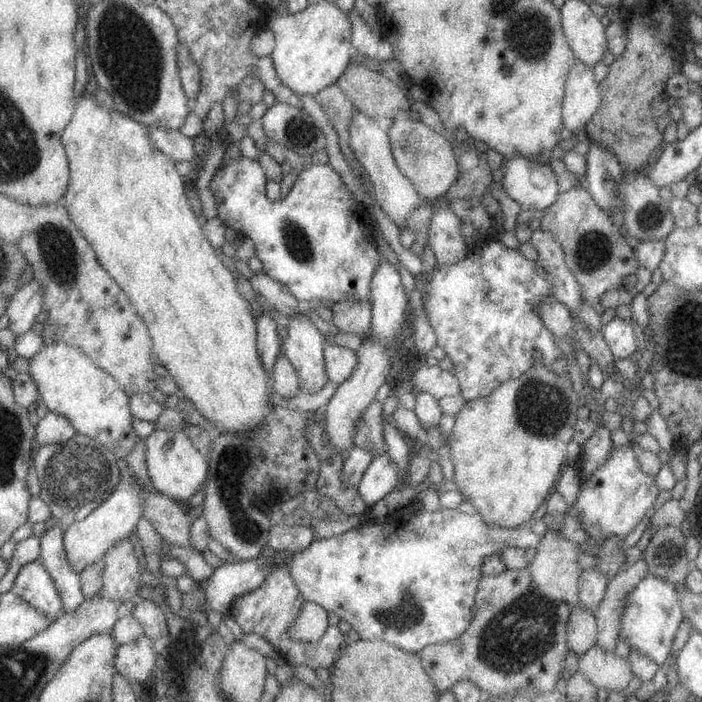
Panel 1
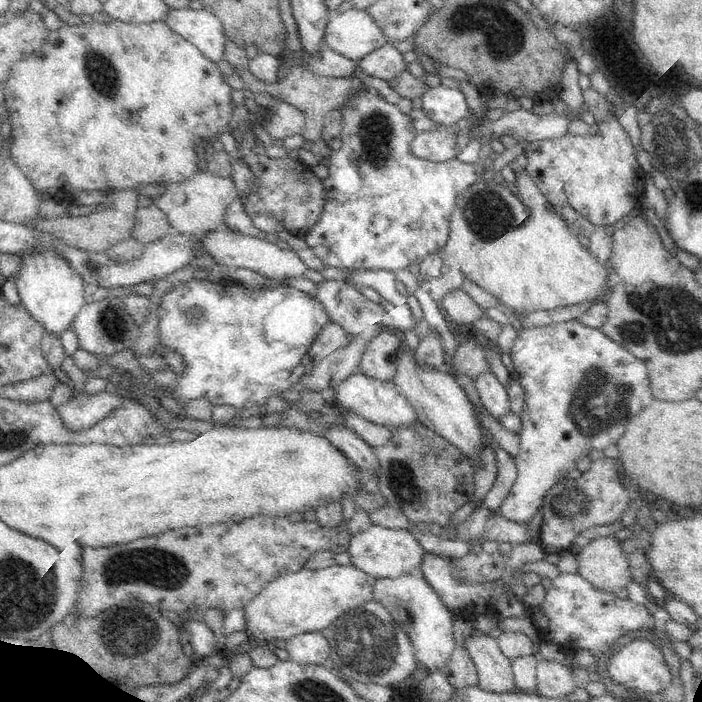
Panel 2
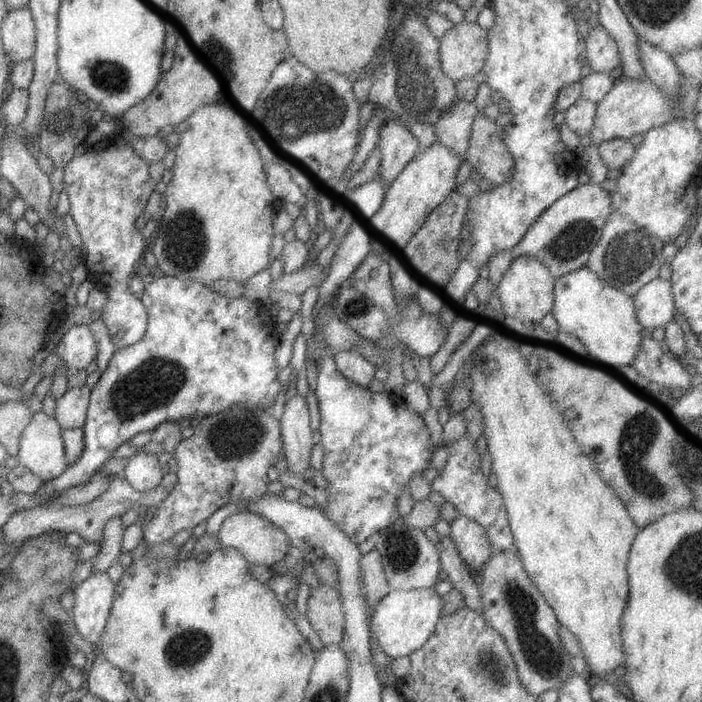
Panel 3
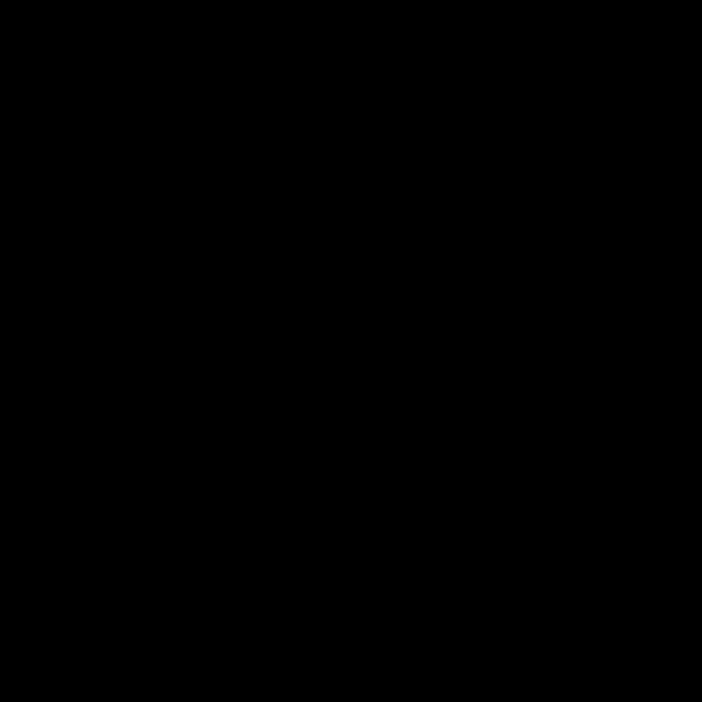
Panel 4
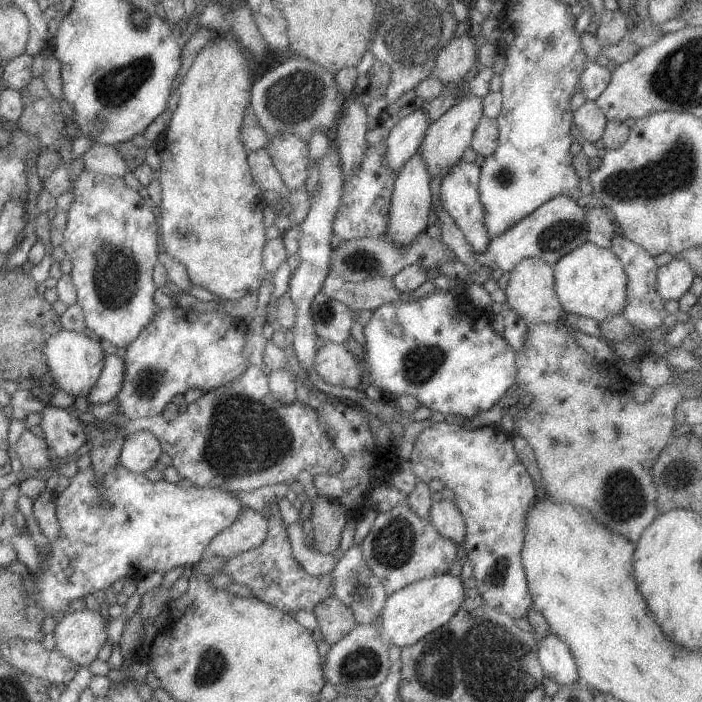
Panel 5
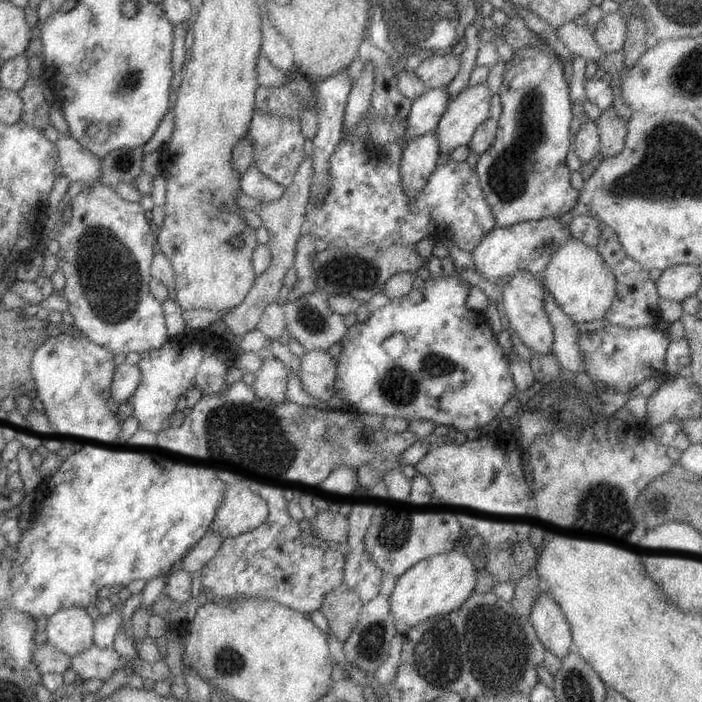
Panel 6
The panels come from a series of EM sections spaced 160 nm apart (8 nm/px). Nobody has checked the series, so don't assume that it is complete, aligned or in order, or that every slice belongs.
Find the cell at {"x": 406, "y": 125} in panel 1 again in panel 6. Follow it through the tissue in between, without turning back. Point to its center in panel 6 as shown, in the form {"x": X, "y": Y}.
{"x": 240, "y": 509}

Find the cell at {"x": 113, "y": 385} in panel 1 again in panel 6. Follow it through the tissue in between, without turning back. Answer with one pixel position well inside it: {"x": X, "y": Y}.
{"x": 581, "y": 284}

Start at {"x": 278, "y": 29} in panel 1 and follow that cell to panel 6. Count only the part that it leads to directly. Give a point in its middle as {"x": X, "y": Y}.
{"x": 435, "y": 586}

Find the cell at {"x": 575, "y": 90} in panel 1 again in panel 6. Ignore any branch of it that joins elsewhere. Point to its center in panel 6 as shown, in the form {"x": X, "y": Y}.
{"x": 70, "y": 631}

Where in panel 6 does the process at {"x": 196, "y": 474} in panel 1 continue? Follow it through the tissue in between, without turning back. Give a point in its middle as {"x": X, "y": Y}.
{"x": 523, "y": 301}

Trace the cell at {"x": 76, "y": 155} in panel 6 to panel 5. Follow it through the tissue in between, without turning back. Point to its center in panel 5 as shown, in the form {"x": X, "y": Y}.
{"x": 103, "y": 160}

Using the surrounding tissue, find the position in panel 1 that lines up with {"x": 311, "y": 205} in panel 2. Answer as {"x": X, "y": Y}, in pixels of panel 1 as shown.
{"x": 468, "y": 254}

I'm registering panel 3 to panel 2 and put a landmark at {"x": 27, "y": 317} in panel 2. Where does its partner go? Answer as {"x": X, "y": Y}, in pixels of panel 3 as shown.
{"x": 420, "y": 642}

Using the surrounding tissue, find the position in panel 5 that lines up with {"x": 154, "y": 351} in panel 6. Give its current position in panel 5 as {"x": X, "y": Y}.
{"x": 157, "y": 337}

